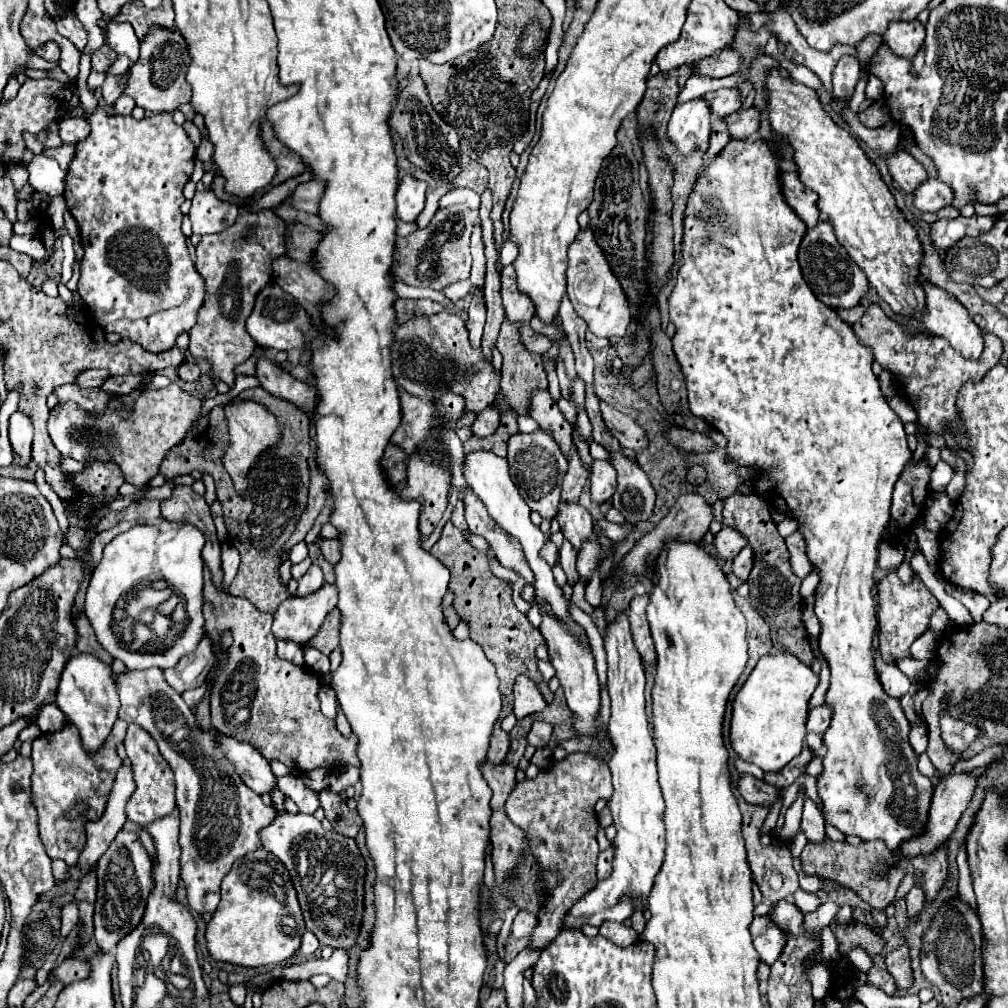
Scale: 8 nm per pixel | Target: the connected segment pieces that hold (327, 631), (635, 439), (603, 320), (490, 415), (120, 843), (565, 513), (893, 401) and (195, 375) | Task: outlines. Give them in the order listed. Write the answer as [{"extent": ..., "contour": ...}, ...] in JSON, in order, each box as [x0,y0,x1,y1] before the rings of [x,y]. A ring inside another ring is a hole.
[{"extent":[302,608,340,656],"contour":[[[334,608],[334,610],[326,616],[326,620],[324,620],[322,628],[318,630],[318,634],[316,634],[310,642],[302,644],[302,648],[304,648],[304,650],[308,650],[308,648],[318,648],[322,654],[328,656],[334,648],[338,648],[338,624],[340,624],[340,612],[338,612],[338,608]]]},{"extent":[602,402,648,450],"contour":[[[602,402],[602,418],[606,428],[612,432],[612,436],[624,446],[624,448],[632,448],[632,450],[642,450],[648,446],[648,436],[646,432],[634,422],[632,416],[618,412],[616,408],[612,408],[610,404]]]},{"extent":[566,230,632,340],"contour":[[[590,230],[578,234],[578,240],[570,246],[568,256],[570,256],[570,264],[566,270],[568,298],[574,304],[578,316],[588,324],[588,330],[600,338],[610,340],[614,340],[614,336],[624,338],[632,324],[632,312],[616,276],[610,272],[610,266],[606,264],[606,258],[602,256],[602,250],[594,242]]]},{"extent":[472,408,500,436],"contour":[[[486,408],[478,414],[478,418],[472,424],[472,432],[480,434],[480,436],[492,436],[500,426],[500,414],[496,408]]]},{"extent":[94,830,154,952],"contour":[[[120,830],[118,836],[112,840],[110,848],[102,854],[96,866],[98,872],[98,896],[94,904],[94,938],[98,944],[98,950],[102,952],[114,952],[116,944],[132,932],[146,910],[148,896],[154,888],[152,878],[152,862],[146,856],[146,850],[142,844],[138,844],[136,832]]]},{"extent":[558,504,596,552],"contour":[[[560,504],[558,512],[560,512],[558,516],[560,530],[576,552],[580,552],[584,542],[596,538],[594,518],[580,504]]]},{"extent":[888,395,917,423],"contour":[[[895,395],[889,399],[888,404],[903,423],[914,422],[917,419],[916,411],[912,408],[912,405],[899,395]]]},{"extent":[178,362,200,382],"contour":[[[184,362],[180,366],[178,374],[180,374],[180,380],[184,380],[184,382],[196,382],[200,378],[200,368],[196,362]]]}]

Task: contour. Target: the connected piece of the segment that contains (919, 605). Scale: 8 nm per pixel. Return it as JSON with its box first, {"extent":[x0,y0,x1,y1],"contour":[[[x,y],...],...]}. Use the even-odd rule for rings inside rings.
{"extent":[878,572,940,664],"contour":[[[888,572],[878,582],[878,606],[878,652],[886,664],[896,664],[900,658],[910,658],[910,646],[916,640],[916,628],[928,628],[934,610],[940,608],[938,600],[930,594],[920,578],[914,578],[912,584],[902,584],[896,572]]]}

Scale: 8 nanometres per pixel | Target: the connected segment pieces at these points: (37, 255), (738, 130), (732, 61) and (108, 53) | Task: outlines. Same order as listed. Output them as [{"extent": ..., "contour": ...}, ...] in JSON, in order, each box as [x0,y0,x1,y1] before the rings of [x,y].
[{"extent":[10,236,46,260],"contour":[[[12,236],[10,240],[10,248],[18,250],[18,252],[24,252],[28,256],[32,256],[34,260],[46,260],[46,248],[42,244],[42,240],[38,236]]]},{"extent":[724,108,760,140],"contour":[[[756,108],[738,110],[738,112],[730,114],[730,116],[726,116],[724,122],[728,126],[728,132],[730,132],[732,140],[746,140],[760,126],[760,112]]]},{"extent":[692,50,740,78],"contour":[[[722,50],[716,56],[708,56],[698,60],[692,66],[692,76],[710,76],[710,78],[724,78],[738,70],[740,54],[734,50]]]},{"extent":[92,46,116,72],"contour":[[[102,46],[98,52],[94,52],[94,56],[92,56],[92,68],[96,70],[96,72],[106,72],[110,66],[112,66],[112,62],[116,60],[116,52],[114,50],[110,50],[108,46]]]}]

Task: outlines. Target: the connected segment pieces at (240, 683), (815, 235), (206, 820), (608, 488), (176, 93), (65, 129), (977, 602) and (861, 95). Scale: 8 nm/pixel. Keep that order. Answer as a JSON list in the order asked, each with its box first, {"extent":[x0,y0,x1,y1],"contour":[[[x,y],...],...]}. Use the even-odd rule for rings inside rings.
[{"extent":[204,568,358,772],"contour":[[[204,568],[204,616],[206,616],[206,636],[212,640],[212,652],[216,656],[216,662],[224,660],[228,656],[228,664],[214,666],[208,674],[212,680],[210,690],[210,710],[212,710],[212,726],[226,734],[236,736],[238,740],[250,740],[250,744],[256,744],[256,748],[262,752],[266,760],[280,760],[286,766],[298,768],[298,772],[308,772],[314,768],[338,768],[340,764],[352,764],[358,766],[356,758],[356,736],[342,738],[336,730],[334,722],[326,720],[326,716],[320,712],[320,700],[318,692],[322,688],[320,674],[314,670],[282,660],[276,656],[276,638],[270,632],[272,626],[272,614],[262,614],[250,604],[246,598],[228,596],[226,592],[218,592],[218,588],[212,582],[209,569]],[[230,630],[232,632],[232,646],[228,650],[222,650],[222,634]]]},{"extent":[798,222,868,308],"contour":[[[818,222],[814,228],[804,234],[802,244],[798,248],[798,262],[804,274],[804,280],[810,284],[812,292],[820,302],[830,308],[852,308],[860,304],[860,300],[868,294],[866,274],[854,264],[846,248],[834,236],[834,230],[828,222]]]},{"extent":[118,668,276,914],"contour":[[[160,668],[146,672],[124,670],[118,676],[120,712],[124,722],[136,722],[152,734],[162,756],[176,776],[176,804],[180,810],[180,878],[188,890],[188,904],[198,914],[214,912],[220,902],[220,882],[236,858],[260,848],[258,830],[274,820],[276,810],[266,806],[234,772],[214,744],[214,730],[200,734],[192,710],[174,692]]]},{"extent":[590,460,616,502],"contour":[[[594,460],[590,474],[590,490],[594,502],[606,502],[616,492],[616,470],[608,460]]]},{"extent":[122,26,192,112],"contour":[[[154,26],[140,42],[140,58],[134,62],[128,72],[122,76],[124,94],[134,98],[136,106],[146,112],[172,112],[178,106],[190,102],[192,88],[186,82],[186,68],[190,64],[190,52],[184,36],[176,28]]]},{"extent":[58,118,90,144],"contour":[[[66,118],[58,124],[58,136],[64,144],[78,144],[90,134],[90,124],[84,118]]]},{"extent":[946,582,990,622],"contour":[[[946,582],[946,594],[950,594],[950,596],[956,598],[956,600],[960,600],[960,602],[970,610],[970,614],[972,614],[972,618],[974,618],[976,622],[982,620],[982,614],[984,614],[984,612],[988,610],[988,606],[990,606],[990,600],[988,600],[986,596],[982,596],[982,594],[978,594],[978,592],[972,592],[972,590],[968,590],[968,588],[960,588],[960,586],[950,584],[950,582]]]},{"extent":[849,77,866,114],"contour":[[[862,77],[858,84],[856,85],[855,94],[852,97],[851,101],[849,102],[849,108],[853,112],[857,112],[857,114],[860,111],[862,103],[866,100],[865,97],[865,87],[866,87],[866,80],[864,80],[864,77]]]}]

